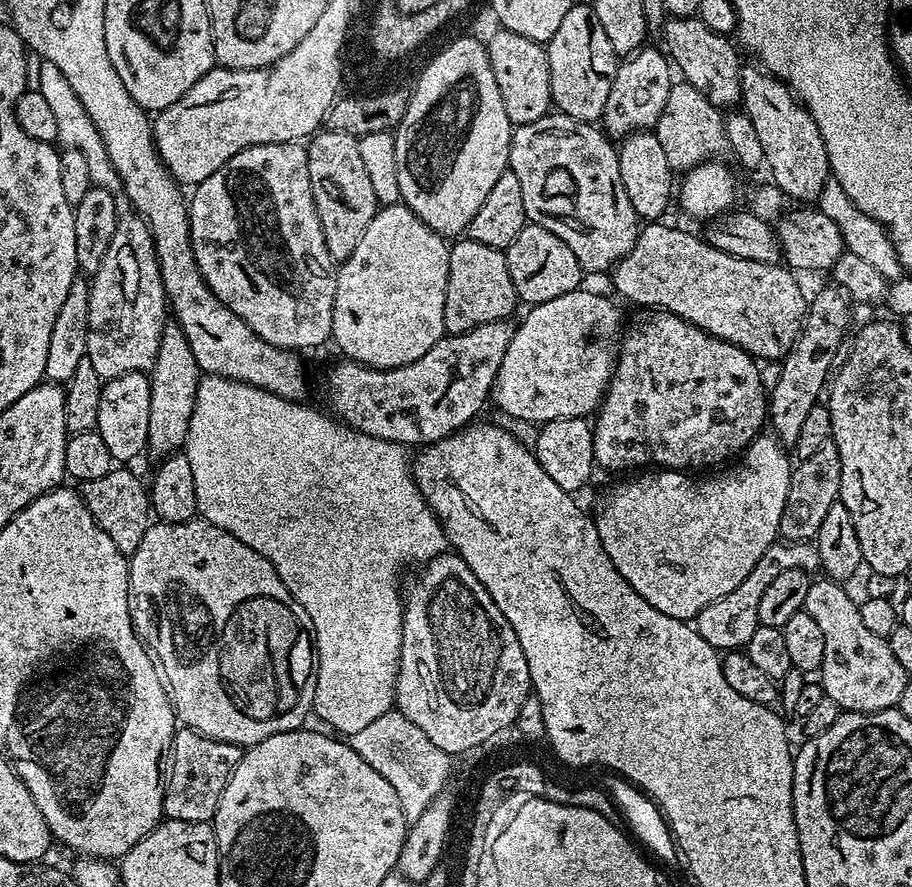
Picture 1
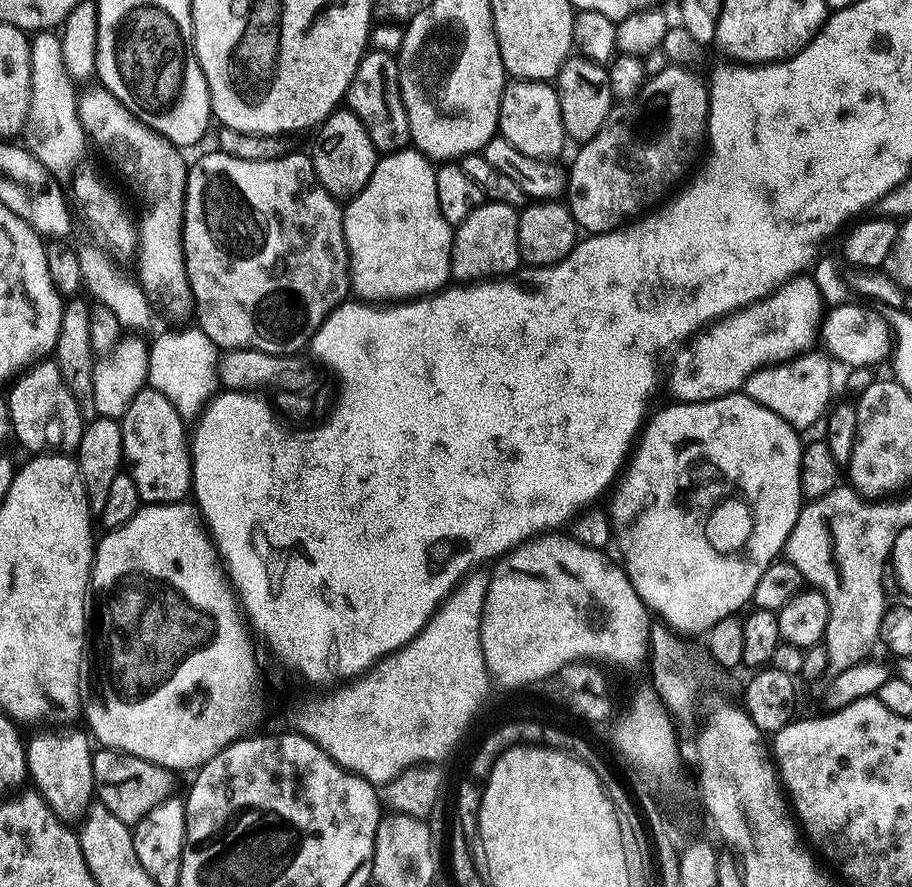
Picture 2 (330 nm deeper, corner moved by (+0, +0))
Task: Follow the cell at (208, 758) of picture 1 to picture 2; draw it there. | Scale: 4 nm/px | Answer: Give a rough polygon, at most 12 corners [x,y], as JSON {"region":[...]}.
{"region":[[92,754],[94,796],[134,826],[173,799],[173,769]]}

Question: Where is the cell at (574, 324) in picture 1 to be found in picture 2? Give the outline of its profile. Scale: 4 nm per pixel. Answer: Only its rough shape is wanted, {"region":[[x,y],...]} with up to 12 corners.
{"region":[[813,277],[729,312],[675,349],[671,399],[739,393],[807,353],[826,305]]}

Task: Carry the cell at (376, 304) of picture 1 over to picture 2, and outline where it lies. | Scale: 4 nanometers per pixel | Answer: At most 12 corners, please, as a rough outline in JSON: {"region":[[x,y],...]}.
{"region":[[381,155],[343,205],[350,288],[409,302],[452,275],[436,168]]}

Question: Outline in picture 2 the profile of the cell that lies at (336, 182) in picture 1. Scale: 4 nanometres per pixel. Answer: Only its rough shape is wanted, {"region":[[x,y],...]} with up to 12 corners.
{"region":[[331,112],[310,155],[321,186],[356,196],[378,159],[353,112]]}

